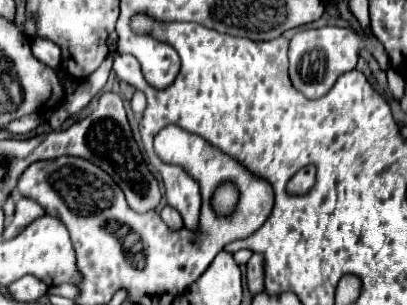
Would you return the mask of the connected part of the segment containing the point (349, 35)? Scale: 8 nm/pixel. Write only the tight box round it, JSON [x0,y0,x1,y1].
[288,25,390,99]

